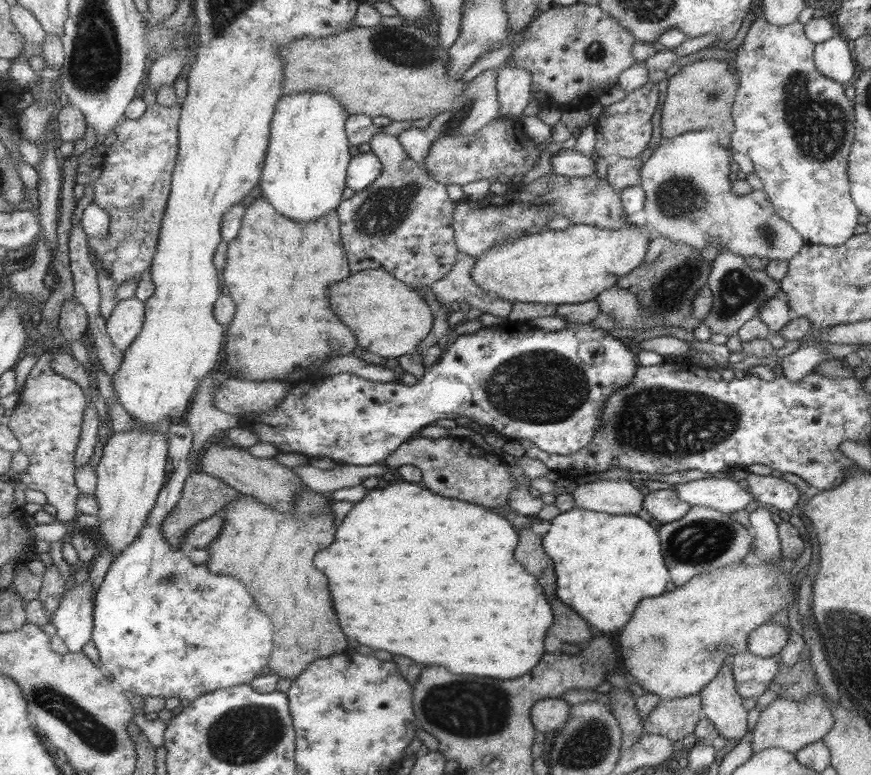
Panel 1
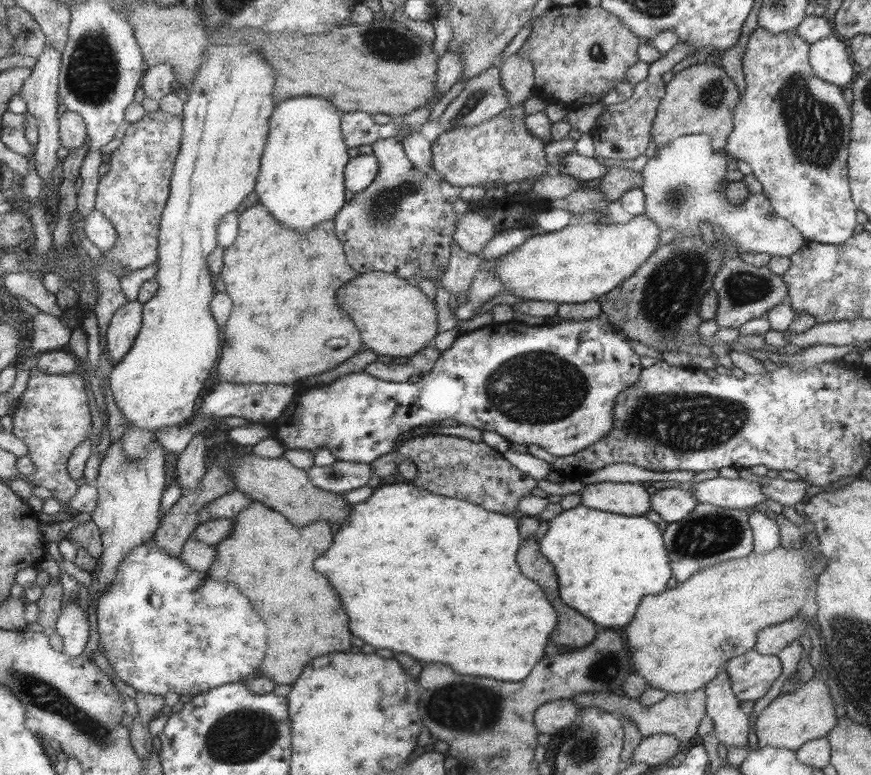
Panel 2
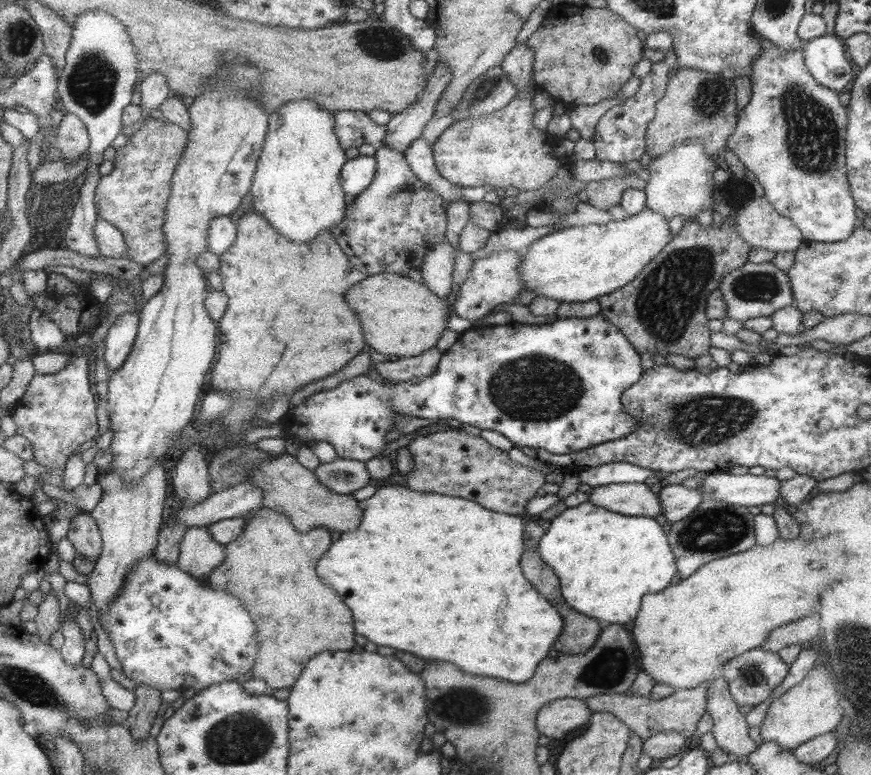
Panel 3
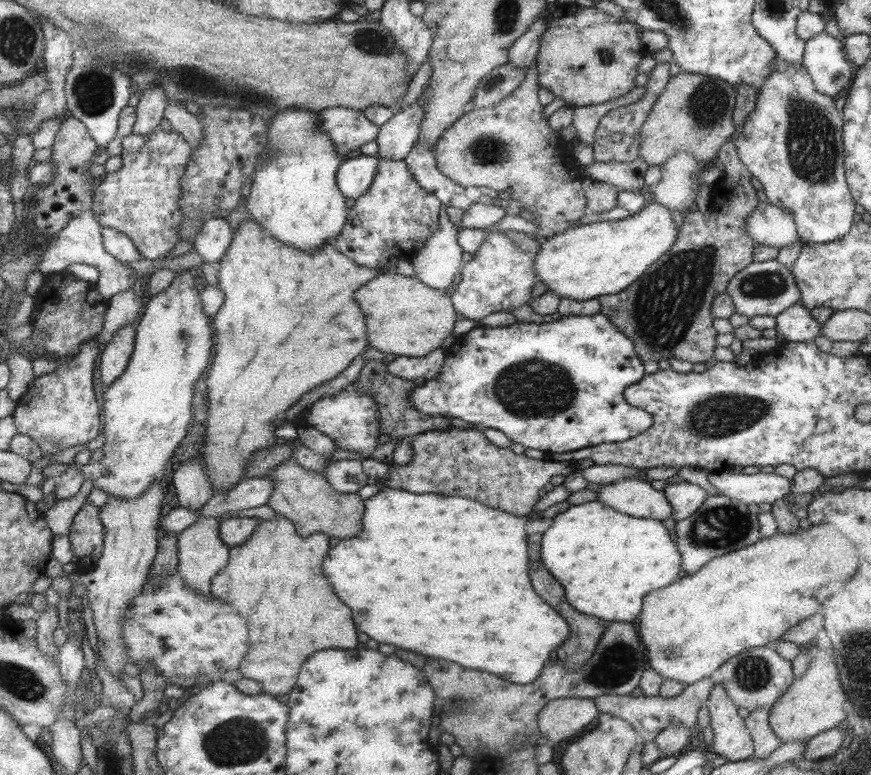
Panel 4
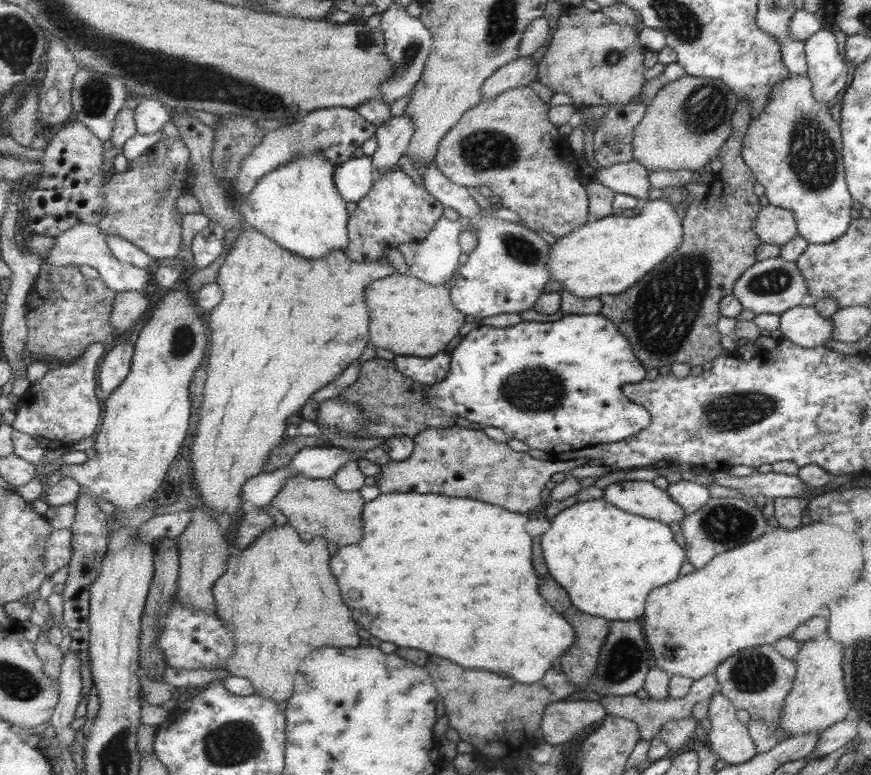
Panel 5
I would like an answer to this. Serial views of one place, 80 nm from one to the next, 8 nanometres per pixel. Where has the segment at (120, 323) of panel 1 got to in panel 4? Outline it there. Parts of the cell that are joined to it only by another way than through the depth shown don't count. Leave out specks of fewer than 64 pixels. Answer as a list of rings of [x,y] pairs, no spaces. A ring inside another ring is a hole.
[[[135,324],[123,326],[113,340],[103,346],[100,377],[103,384],[108,387],[125,372],[135,350],[137,332],[138,326]]]

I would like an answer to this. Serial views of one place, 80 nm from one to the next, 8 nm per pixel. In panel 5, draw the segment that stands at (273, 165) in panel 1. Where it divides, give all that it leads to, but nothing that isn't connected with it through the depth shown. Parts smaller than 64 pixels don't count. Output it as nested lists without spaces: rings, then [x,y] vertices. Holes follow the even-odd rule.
[[[321,153],[292,158],[268,175],[263,175],[253,193],[245,197],[241,206],[233,206],[233,208],[245,218],[245,226],[261,231],[291,254],[297,254],[297,257],[313,260],[313,258],[323,258],[325,254],[329,254],[333,250],[345,250],[345,246],[349,244],[347,210],[345,210],[344,200],[335,190],[336,186],[333,186],[335,181],[333,165]]]

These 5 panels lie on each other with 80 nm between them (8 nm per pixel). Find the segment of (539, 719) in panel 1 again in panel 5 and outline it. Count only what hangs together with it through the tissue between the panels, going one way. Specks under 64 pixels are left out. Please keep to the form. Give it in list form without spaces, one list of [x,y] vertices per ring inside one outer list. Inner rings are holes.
[[[597,701],[553,702],[541,714],[540,729],[545,743],[555,747],[578,738],[587,726],[597,726],[607,714]]]

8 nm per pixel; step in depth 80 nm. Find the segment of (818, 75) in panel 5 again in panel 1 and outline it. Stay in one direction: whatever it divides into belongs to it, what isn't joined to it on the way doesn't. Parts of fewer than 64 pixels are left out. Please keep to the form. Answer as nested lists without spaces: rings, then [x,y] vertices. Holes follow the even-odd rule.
[[[838,35],[816,44],[816,69],[825,75],[825,78],[841,82],[842,85],[847,84],[847,80],[851,80],[855,74],[854,58],[851,58],[849,49],[847,40],[843,42]]]

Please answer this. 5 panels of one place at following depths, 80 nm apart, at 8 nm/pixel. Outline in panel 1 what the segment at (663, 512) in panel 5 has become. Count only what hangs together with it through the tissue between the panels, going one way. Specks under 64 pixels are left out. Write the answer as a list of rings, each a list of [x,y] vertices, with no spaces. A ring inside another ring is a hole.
[[[601,478],[579,483],[569,493],[573,497],[573,508],[624,515],[635,515],[643,508],[644,496],[625,479]]]

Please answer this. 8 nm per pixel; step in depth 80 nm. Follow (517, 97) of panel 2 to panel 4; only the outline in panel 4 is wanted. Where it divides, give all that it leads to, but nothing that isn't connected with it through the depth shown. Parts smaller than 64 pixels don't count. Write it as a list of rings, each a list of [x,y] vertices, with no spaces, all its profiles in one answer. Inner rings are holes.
[[[545,17],[538,19],[522,34],[518,39],[512,42],[508,50],[508,62],[513,68],[527,68],[533,60],[536,60],[536,54],[539,52],[538,38],[544,32],[547,21]]]

